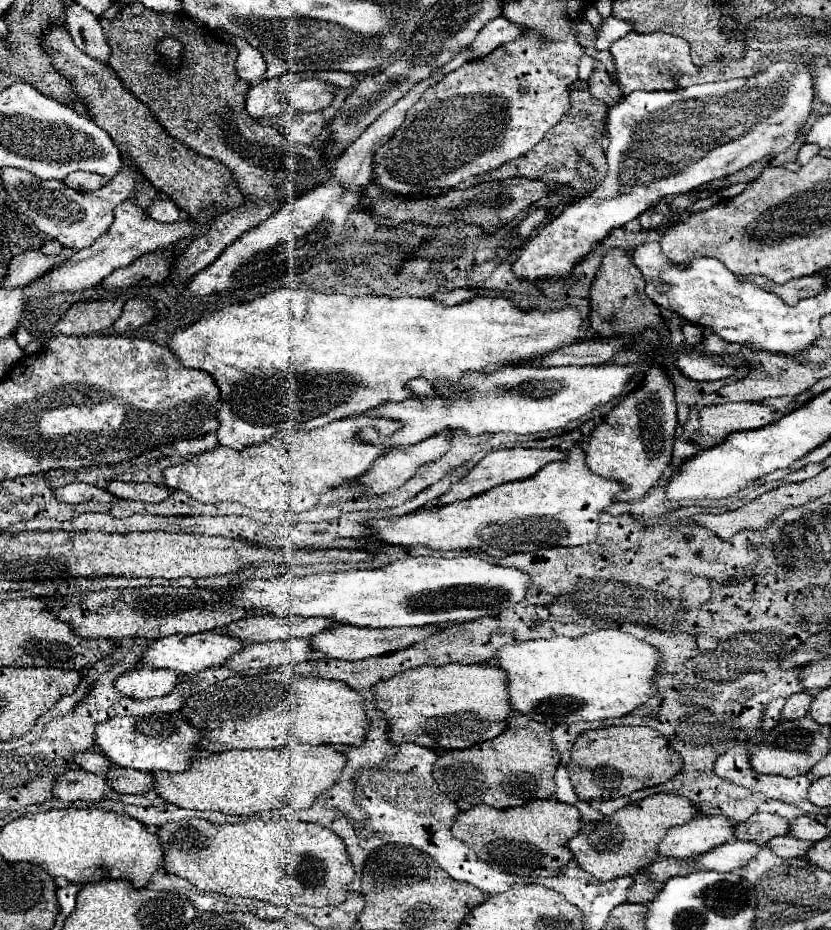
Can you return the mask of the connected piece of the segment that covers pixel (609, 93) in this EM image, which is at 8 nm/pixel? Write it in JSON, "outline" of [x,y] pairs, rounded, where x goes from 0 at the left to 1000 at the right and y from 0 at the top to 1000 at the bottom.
{"outline":[[[720,67],[717,69],[717,80],[708,86],[708,99],[715,105],[722,105],[729,114],[736,114],[739,108],[746,105],[746,92],[734,84],[734,80],[729,77],[729,73]]]}

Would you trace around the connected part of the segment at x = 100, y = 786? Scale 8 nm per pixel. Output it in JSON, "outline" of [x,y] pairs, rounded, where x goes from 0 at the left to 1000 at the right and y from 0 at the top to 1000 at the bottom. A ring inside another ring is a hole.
{"outline":[[[79,828],[75,830],[75,834],[70,832],[63,847],[63,856],[77,862],[89,862],[89,860],[118,862],[132,852],[135,847],[128,843],[123,834],[108,832],[103,828]]]}

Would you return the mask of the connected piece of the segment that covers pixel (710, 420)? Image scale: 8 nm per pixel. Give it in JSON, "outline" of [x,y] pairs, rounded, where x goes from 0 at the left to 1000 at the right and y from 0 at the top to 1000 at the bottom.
{"outline":[[[886,432],[847,437],[842,441],[842,462],[830,471],[830,475],[842,482],[857,482],[881,465],[917,460],[927,454],[931,454],[931,441],[919,434]]]}

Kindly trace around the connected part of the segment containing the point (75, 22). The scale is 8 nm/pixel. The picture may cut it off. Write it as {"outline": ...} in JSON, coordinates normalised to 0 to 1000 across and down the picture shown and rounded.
{"outline":[[[94,2],[79,4],[77,13],[79,13],[77,26],[79,26],[79,32],[84,34],[89,47],[106,60],[130,69],[132,52],[128,47],[118,19],[111,13],[106,13],[103,9],[99,9]]]}

